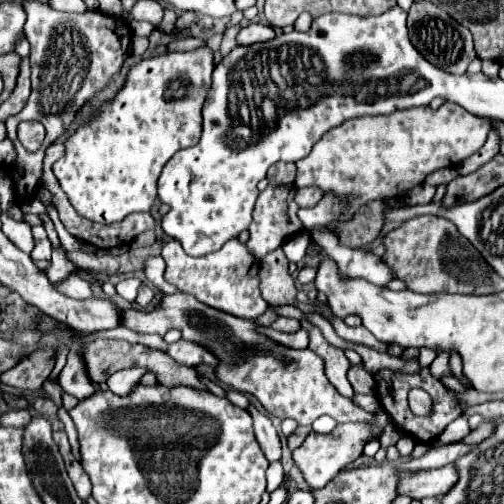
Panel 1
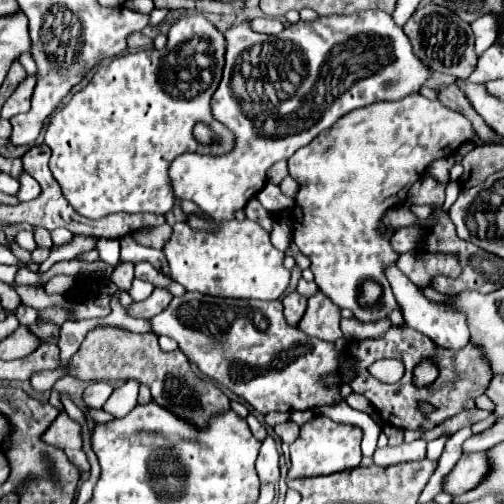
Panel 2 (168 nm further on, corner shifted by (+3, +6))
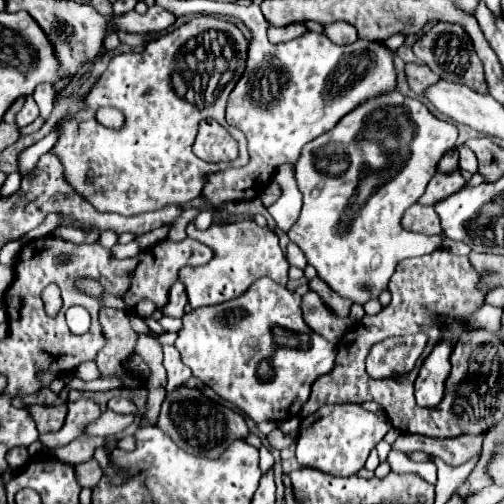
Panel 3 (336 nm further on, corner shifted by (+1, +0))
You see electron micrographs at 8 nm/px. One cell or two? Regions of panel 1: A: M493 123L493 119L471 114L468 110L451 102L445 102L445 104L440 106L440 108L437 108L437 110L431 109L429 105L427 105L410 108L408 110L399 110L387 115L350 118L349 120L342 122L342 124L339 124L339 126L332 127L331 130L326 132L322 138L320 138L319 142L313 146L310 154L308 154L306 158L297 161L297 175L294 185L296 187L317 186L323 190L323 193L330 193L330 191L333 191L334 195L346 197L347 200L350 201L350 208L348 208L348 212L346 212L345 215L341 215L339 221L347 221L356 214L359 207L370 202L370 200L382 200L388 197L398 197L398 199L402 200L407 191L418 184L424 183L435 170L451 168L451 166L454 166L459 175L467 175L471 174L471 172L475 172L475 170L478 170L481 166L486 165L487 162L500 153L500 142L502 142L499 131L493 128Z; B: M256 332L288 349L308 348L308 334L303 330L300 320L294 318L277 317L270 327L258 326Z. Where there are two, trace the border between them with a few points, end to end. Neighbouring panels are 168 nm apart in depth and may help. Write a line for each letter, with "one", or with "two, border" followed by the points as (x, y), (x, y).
A: two, border (492, 127), (482, 146), (455, 166)
B: two, border (269, 327), (284, 332), (293, 332), (301, 328)

